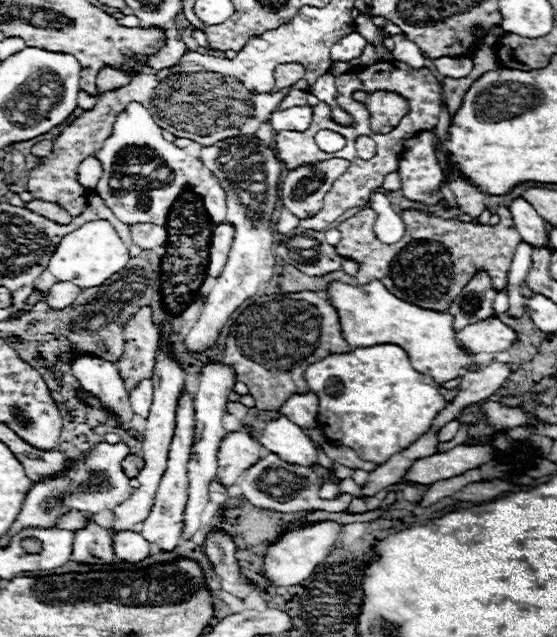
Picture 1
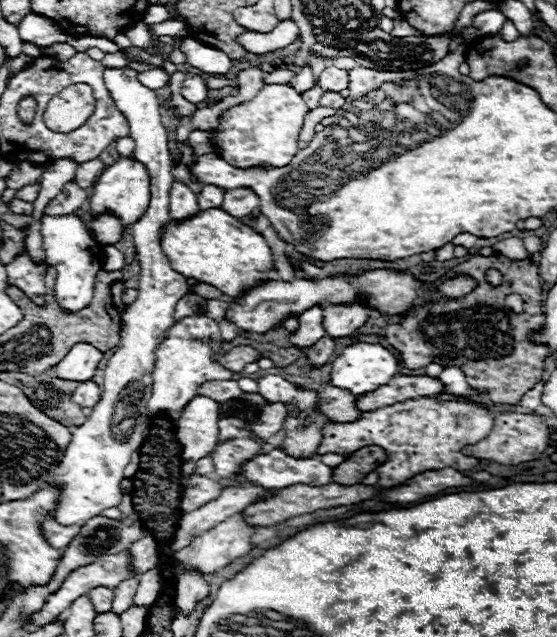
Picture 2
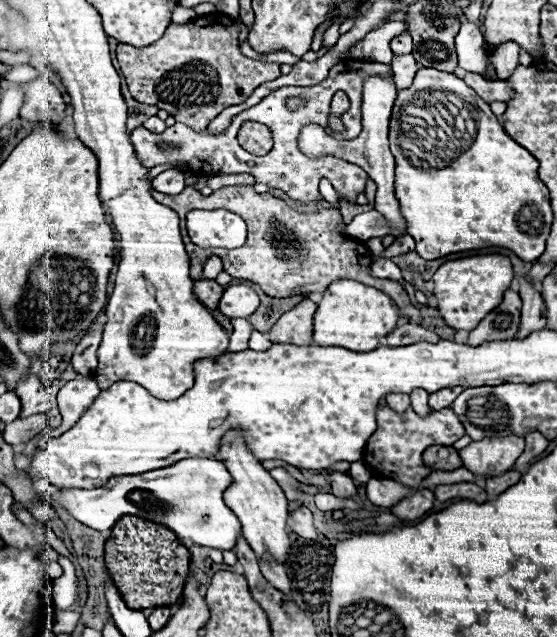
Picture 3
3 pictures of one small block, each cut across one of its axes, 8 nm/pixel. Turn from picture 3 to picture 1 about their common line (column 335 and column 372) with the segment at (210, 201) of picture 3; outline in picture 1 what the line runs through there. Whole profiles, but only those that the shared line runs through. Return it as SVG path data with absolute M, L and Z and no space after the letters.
M498 206L496 214L500 216L496 226L476 226L472 222L462 222L456 218L448 220L414 208L402 210L400 218L406 224L404 236L396 244L384 244L374 234L376 212L372 208L364 208L338 226L342 240L336 244L336 252L338 256L358 264L358 284L378 280L394 296L410 304L444 312L480 268L488 270L492 284L498 290L506 286L514 250L522 238L506 206Z

